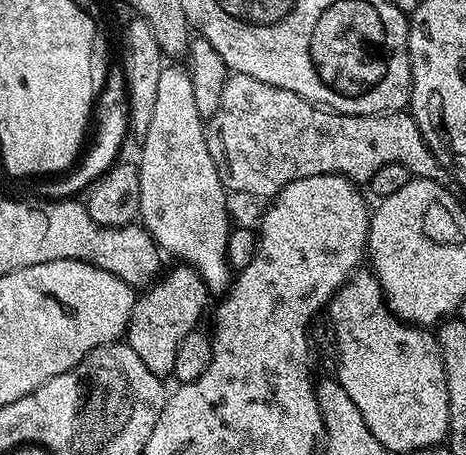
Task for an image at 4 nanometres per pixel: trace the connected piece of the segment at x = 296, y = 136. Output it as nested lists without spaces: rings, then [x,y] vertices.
[[[229,73],[226,88],[222,88],[222,104],[218,104],[218,112],[214,112],[214,116],[207,119],[206,133],[208,135],[210,156],[214,156],[214,168],[218,168],[221,184],[229,191],[253,193],[259,200],[271,199],[279,194],[282,188],[286,188],[286,184],[290,184],[294,180],[302,180],[306,176],[318,176],[319,174],[343,174],[345,178],[349,178],[354,183],[364,184],[367,183],[370,176],[374,176],[374,172],[378,172],[378,168],[382,168],[382,164],[402,164],[406,168],[410,168],[413,176],[429,178],[441,184],[447,183],[450,178],[447,168],[436,159],[434,152],[430,152],[430,148],[426,144],[418,124],[412,119],[411,113],[339,114],[337,110],[330,110],[317,106],[314,102],[307,102],[302,96],[298,96],[286,88],[274,84],[262,84],[262,80],[254,80],[254,76],[246,76],[245,74]]]

